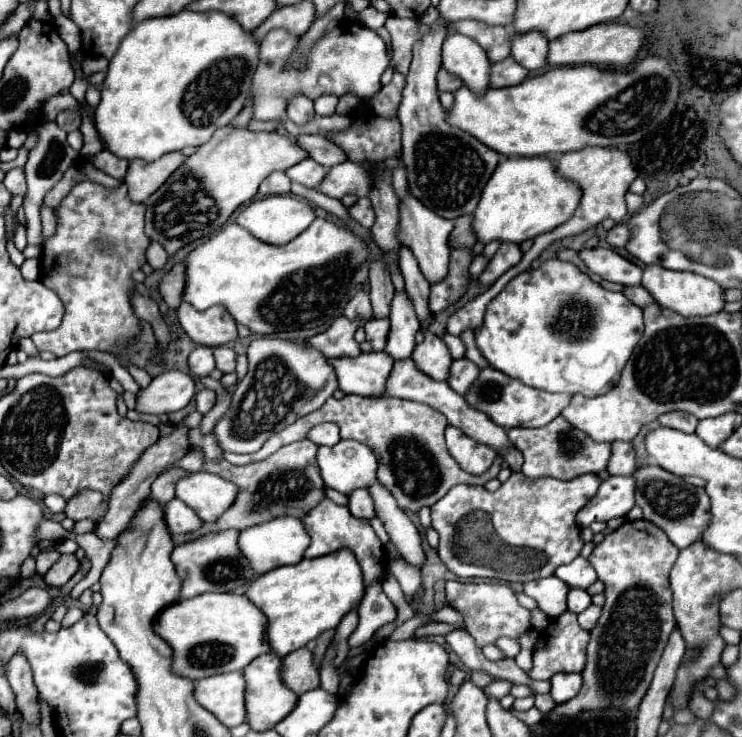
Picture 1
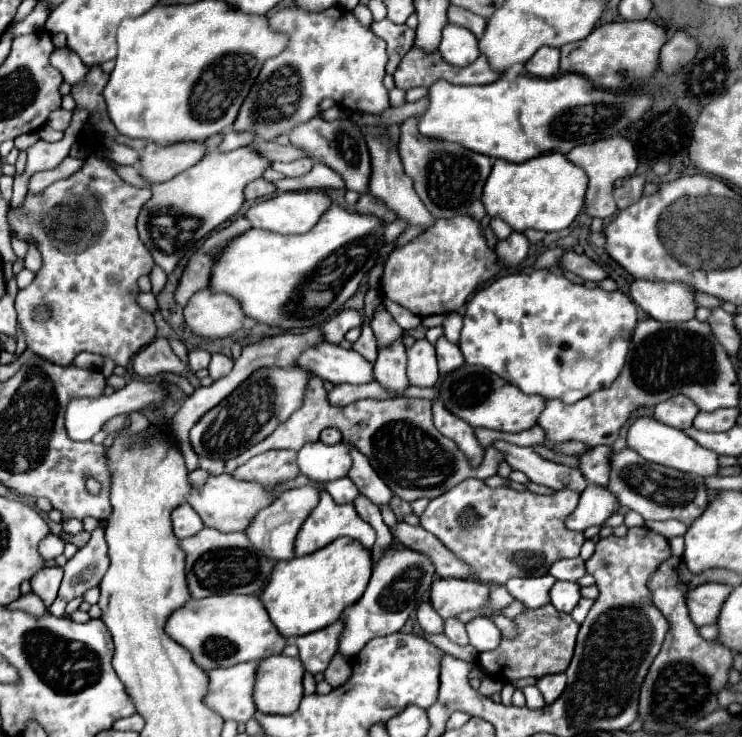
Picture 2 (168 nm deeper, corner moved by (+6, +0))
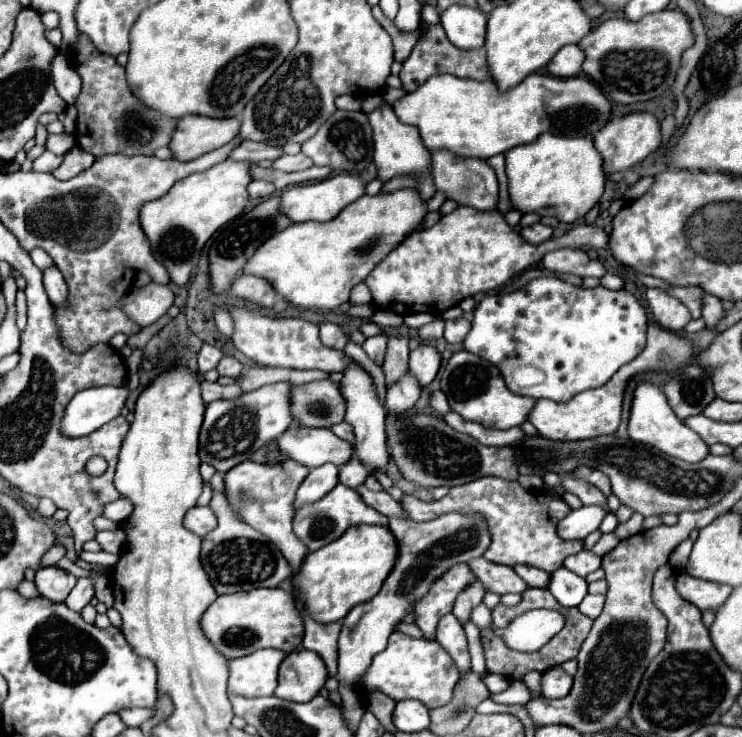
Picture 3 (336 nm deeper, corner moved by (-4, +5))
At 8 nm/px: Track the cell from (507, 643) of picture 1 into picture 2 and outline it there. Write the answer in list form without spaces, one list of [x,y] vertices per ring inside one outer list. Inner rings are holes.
[[[488,617],[472,619],[470,623],[466,623],[466,631],[470,635],[470,645],[474,645],[480,653],[496,649],[502,641],[498,627]]]

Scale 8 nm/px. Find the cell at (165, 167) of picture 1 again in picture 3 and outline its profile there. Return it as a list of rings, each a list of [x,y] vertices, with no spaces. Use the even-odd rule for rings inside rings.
[[[184,116],[178,120],[178,128],[170,142],[170,150],[176,154],[176,160],[190,162],[206,152],[212,152],[240,132],[240,120],[212,120],[210,116]]]

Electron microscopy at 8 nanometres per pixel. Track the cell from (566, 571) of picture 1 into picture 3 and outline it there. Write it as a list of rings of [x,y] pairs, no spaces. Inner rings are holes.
[[[582,550],[582,552],[574,554],[574,556],[568,556],[568,558],[564,560],[564,566],[566,566],[568,570],[572,570],[574,574],[578,574],[578,576],[586,576],[586,574],[594,572],[594,570],[600,566],[600,556]]]

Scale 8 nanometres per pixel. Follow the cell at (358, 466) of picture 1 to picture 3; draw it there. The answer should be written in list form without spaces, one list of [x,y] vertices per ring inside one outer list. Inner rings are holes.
[[[290,426],[288,432],[278,438],[278,448],[284,456],[288,456],[290,460],[294,460],[302,466],[308,466],[308,468],[316,468],[316,466],[322,466],[326,462],[342,466],[344,462],[348,462],[352,458],[352,446],[348,442],[340,440],[338,436],[334,436],[334,432],[330,432],[330,428]]]

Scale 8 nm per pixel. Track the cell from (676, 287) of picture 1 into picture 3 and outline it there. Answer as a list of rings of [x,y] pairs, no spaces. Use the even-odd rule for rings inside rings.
[[[650,288],[646,292],[646,302],[652,310],[654,322],[660,324],[660,328],[680,332],[690,322],[688,308],[680,300],[676,300],[674,296],[666,294],[664,290]]]

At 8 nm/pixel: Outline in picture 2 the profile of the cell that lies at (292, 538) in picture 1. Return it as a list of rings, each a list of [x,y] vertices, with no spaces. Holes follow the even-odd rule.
[[[300,487],[284,491],[272,505],[258,511],[256,517],[250,521],[250,527],[244,531],[248,541],[260,549],[266,557],[272,557],[272,561],[290,561],[294,559],[294,541],[296,533],[300,531],[300,525],[306,521],[308,513],[318,505],[320,493],[314,487]]]

